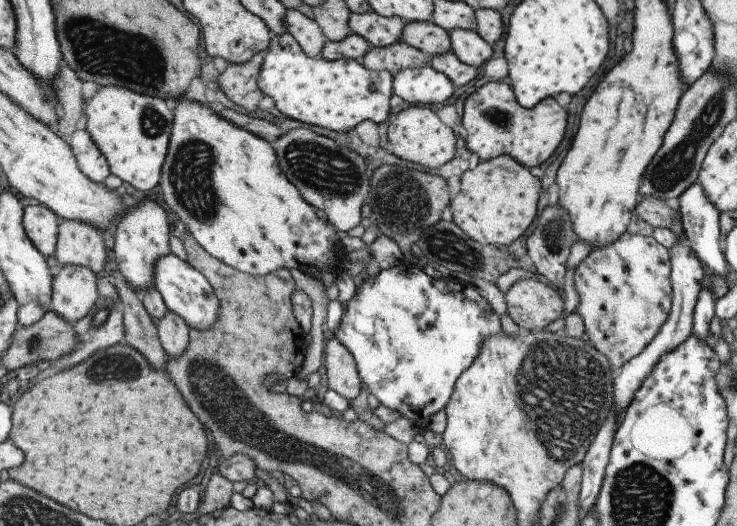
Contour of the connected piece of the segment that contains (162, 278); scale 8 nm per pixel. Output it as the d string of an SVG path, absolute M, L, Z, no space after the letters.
M172 252L161 256L155 262L153 286L162 295L167 308L181 316L190 329L203 331L215 327L215 320L219 319L219 300L208 279L187 260L178 258Z

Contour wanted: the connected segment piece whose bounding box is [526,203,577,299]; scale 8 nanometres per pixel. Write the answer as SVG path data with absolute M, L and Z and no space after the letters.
M560 203L546 205L543 212L535 218L536 228L526 241L527 260L536 267L540 276L545 276L552 282L558 282L560 286L554 287L564 299L563 296L563 278L566 274L566 260L570 256L570 248L577 240L577 234L574 232L572 223L569 222L569 216L566 215L565 208Z

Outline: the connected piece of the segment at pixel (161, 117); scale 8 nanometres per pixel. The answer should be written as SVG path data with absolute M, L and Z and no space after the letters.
M100 85L95 94L83 103L86 112L86 131L91 140L106 157L112 174L121 178L125 184L147 193L154 186L158 186L161 179L163 164L168 152L173 110L162 97L144 96L137 92L130 92L129 88L116 85Z

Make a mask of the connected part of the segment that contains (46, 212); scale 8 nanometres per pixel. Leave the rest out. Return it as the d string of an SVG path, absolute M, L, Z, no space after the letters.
M29 205L23 208L26 234L46 260L55 254L60 219L55 212L43 205Z

